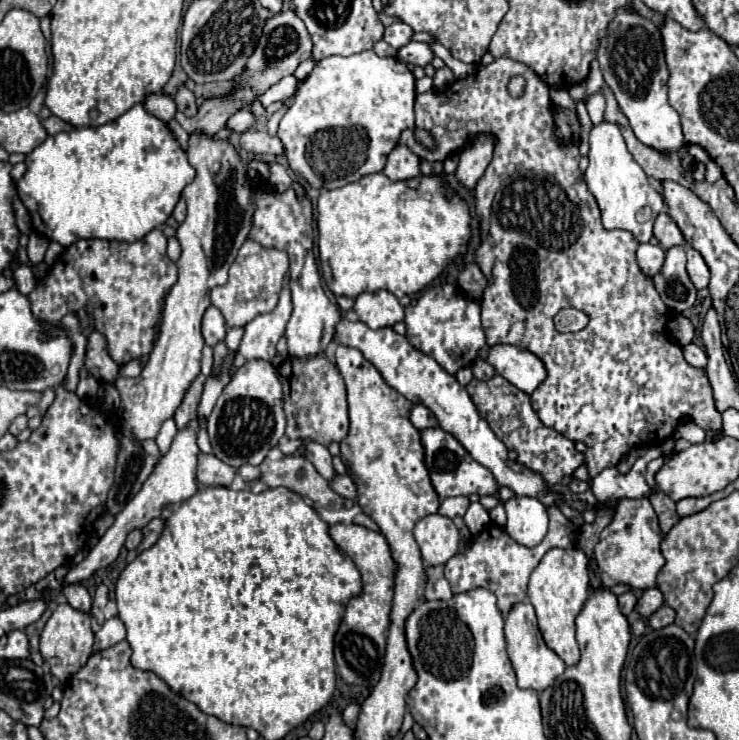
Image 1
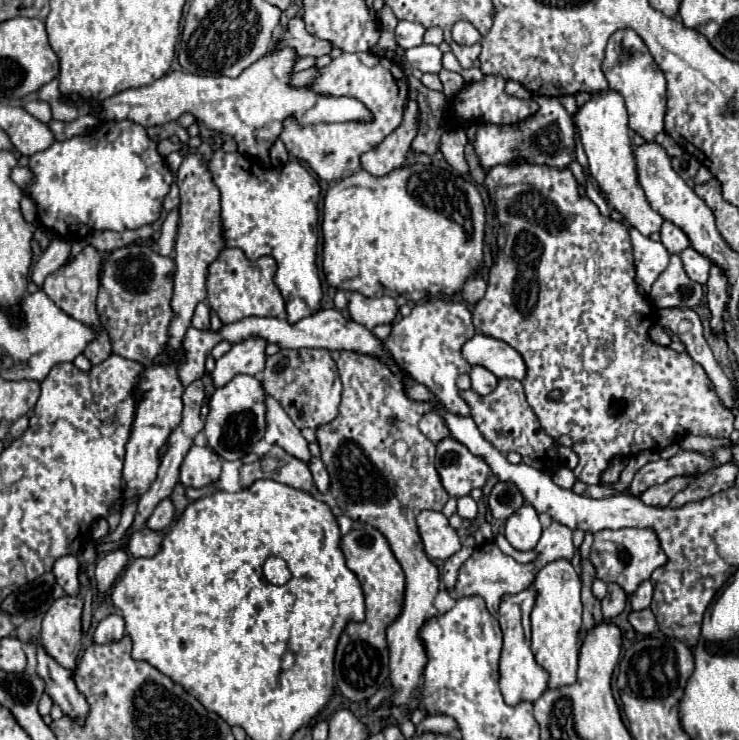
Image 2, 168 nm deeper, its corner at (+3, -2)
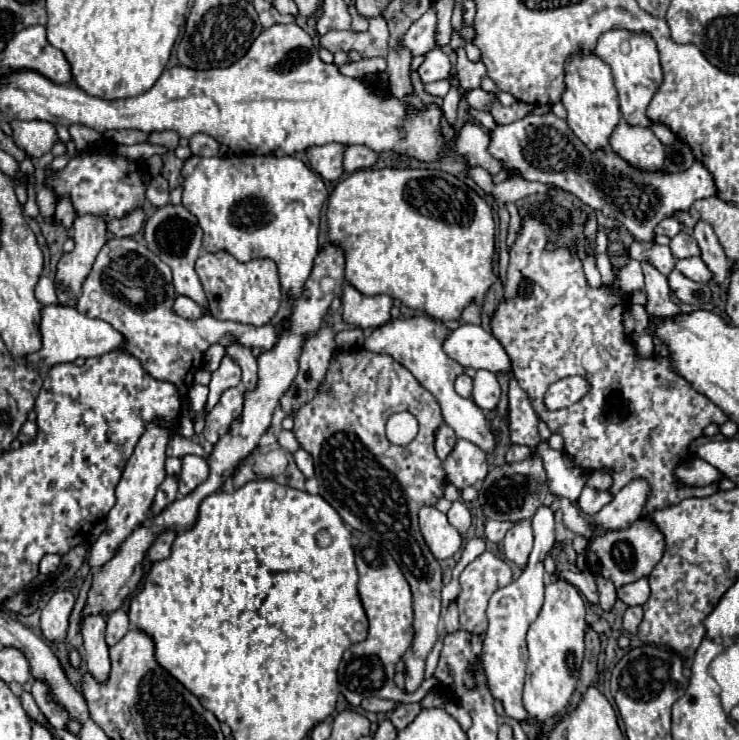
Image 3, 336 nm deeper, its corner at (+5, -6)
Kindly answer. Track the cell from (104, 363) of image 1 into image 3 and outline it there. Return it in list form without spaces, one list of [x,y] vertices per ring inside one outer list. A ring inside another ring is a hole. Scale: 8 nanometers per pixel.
[[[91,213],[77,215],[73,225],[73,239],[75,249],[59,259],[55,273],[55,277],[67,285],[65,291],[57,291],[59,303],[71,307],[81,295],[81,283],[89,275],[99,249],[107,241],[107,221]]]

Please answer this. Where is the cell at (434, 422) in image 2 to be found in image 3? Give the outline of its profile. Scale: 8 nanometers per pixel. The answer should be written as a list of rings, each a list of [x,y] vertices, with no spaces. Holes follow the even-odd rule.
[[[441,425],[437,435],[435,435],[435,451],[439,455],[439,459],[443,461],[455,447],[455,433],[453,429],[449,429],[449,425]]]

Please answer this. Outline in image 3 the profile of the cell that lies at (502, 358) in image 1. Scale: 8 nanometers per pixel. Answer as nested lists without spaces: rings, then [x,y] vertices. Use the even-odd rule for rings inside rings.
[[[465,323],[453,329],[445,337],[443,351],[463,367],[487,369],[493,373],[511,371],[511,361],[501,343],[493,337],[493,333],[479,325]]]

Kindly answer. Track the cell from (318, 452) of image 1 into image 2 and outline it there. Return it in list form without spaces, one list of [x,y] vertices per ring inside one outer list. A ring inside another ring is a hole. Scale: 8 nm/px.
[[[267,397],[267,431],[265,431],[265,441],[271,445],[283,447],[287,453],[301,461],[311,461],[309,453],[309,441],[301,435],[301,429],[293,425],[289,415],[281,409],[281,405],[273,399]]]

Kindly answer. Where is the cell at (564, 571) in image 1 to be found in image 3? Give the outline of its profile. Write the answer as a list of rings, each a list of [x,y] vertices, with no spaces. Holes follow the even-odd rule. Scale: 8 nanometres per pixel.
[[[563,579],[549,583],[545,587],[543,609],[527,633],[529,661],[523,689],[523,705],[529,717],[537,721],[549,721],[567,707],[579,681],[585,629],[585,601],[581,599],[579,591]]]

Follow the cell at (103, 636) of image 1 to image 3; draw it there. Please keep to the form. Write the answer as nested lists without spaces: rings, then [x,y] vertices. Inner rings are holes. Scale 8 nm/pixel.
[[[113,611],[109,617],[107,617],[107,643],[109,645],[115,645],[125,633],[129,631],[129,617],[125,611]]]

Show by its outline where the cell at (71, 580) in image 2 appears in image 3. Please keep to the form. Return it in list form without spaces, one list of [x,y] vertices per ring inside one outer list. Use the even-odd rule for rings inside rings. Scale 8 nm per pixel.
[[[45,555],[45,557],[41,559],[41,563],[39,563],[39,571],[41,571],[43,575],[49,575],[49,573],[57,571],[59,563],[61,563],[61,557],[59,557],[59,555]]]

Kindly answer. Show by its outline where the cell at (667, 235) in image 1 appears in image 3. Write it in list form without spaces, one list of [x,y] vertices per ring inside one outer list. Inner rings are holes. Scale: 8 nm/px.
[[[681,231],[677,233],[673,239],[671,239],[671,251],[677,259],[685,259],[685,257],[695,257],[701,253],[697,241],[693,241],[693,235],[687,233],[687,231]]]

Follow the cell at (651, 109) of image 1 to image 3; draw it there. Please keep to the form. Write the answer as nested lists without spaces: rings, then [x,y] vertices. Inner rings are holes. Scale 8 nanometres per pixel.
[[[611,29],[611,31],[605,31],[599,37],[595,53],[613,71],[623,119],[629,125],[651,127],[651,121],[645,115],[645,111],[647,111],[647,105],[653,99],[657,87],[663,81],[663,71],[661,71],[661,65],[659,65],[659,53],[657,53],[653,37],[649,37],[649,33],[633,33],[633,31],[627,31],[627,29]]]

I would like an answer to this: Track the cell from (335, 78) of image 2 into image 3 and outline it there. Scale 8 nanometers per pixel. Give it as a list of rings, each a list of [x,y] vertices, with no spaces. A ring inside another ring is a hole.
[[[327,143],[321,147],[311,147],[307,151],[307,159],[313,167],[313,171],[317,171],[323,179],[329,181],[337,181],[343,175],[343,153],[345,153],[345,145],[339,143]]]

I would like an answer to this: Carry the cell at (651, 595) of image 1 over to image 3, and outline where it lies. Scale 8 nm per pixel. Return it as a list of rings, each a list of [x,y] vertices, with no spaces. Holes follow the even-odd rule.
[[[641,577],[629,585],[623,585],[617,589],[617,597],[627,605],[643,605],[649,599],[649,581],[647,577]]]

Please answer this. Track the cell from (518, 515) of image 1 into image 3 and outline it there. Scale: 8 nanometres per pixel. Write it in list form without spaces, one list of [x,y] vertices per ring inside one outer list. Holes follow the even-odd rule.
[[[529,521],[515,523],[515,527],[507,531],[503,545],[505,545],[505,559],[513,561],[519,567],[525,567],[529,553],[531,553],[531,547],[533,547],[531,523]]]

